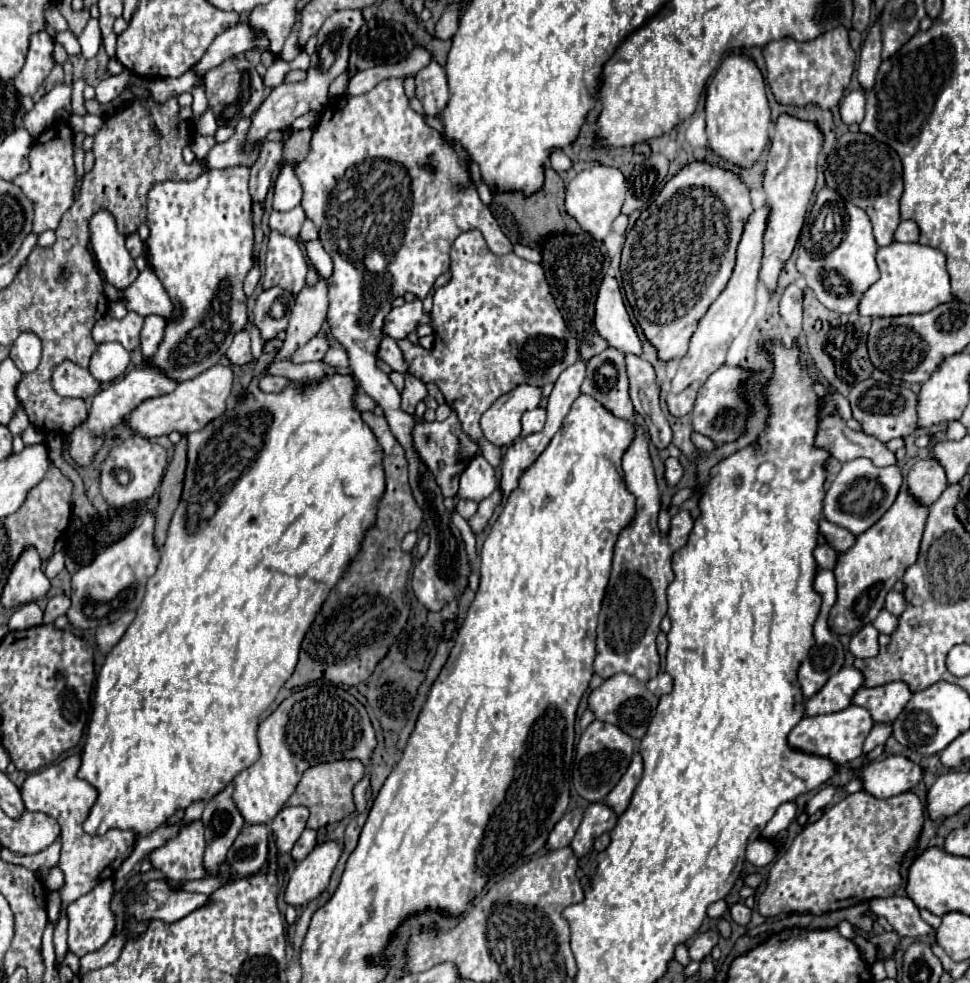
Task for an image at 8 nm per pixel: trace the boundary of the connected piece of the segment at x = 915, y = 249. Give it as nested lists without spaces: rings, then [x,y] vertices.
[[[891,243],[877,251],[881,279],[869,287],[859,303],[859,313],[869,317],[895,317],[909,313],[927,313],[939,303],[953,301],[945,255],[939,249],[921,243]]]

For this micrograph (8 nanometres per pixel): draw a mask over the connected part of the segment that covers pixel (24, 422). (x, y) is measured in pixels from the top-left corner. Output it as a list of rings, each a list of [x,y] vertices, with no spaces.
[[[23,407],[21,409],[17,409],[15,411],[15,415],[13,415],[13,419],[9,421],[9,431],[11,431],[11,435],[21,435],[25,429],[27,429],[27,425],[29,425],[29,419],[27,419],[27,415],[25,415],[25,411],[23,411]]]

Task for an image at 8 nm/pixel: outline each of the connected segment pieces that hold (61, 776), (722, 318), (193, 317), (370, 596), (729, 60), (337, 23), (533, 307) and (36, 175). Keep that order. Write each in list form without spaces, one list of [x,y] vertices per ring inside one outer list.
[[[71,755],[57,765],[49,765],[37,773],[31,773],[21,789],[23,803],[27,805],[29,811],[41,811],[51,815],[53,819],[59,821],[61,825],[61,859],[59,859],[59,869],[63,871],[65,883],[59,889],[61,897],[61,913],[55,925],[55,935],[53,935],[53,945],[55,945],[55,963],[61,967],[65,955],[67,955],[67,905],[75,899],[79,899],[83,893],[89,893],[99,881],[113,877],[115,871],[121,867],[121,863],[133,853],[133,845],[137,835],[133,831],[121,831],[121,829],[109,829],[105,835],[87,835],[83,831],[83,821],[87,819],[95,799],[97,799],[97,789],[89,785],[87,781],[77,777],[81,765],[79,755]]]
[[[763,205],[761,209],[755,209],[753,215],[749,217],[745,231],[743,231],[743,237],[741,237],[741,243],[739,243],[739,249],[737,249],[737,265],[733,269],[733,275],[731,275],[727,287],[721,291],[721,295],[713,301],[709,311],[703,315],[697,331],[691,337],[689,351],[681,359],[679,371],[671,381],[671,393],[667,395],[667,407],[669,407],[669,413],[673,417],[683,417],[683,415],[691,413],[699,387],[707,381],[707,377],[715,369],[719,369],[725,363],[725,353],[727,353],[729,345],[741,333],[749,315],[753,313],[755,287],[757,287],[759,269],[761,269],[763,233],[765,233],[765,225],[767,225],[767,215],[769,215],[769,209]]]
[[[231,167],[231,169],[207,169],[201,177],[197,177],[195,181],[161,181],[155,183],[147,195],[147,225],[151,229],[151,235],[147,239],[147,263],[151,265],[151,269],[155,271],[155,275],[161,279],[163,287],[169,289],[171,299],[175,299],[175,303],[179,303],[179,321],[175,317],[177,325],[167,325],[165,329],[165,337],[163,343],[159,345],[159,351],[151,357],[151,363],[155,367],[159,367],[167,377],[175,379],[175,381],[187,381],[197,377],[199,373],[207,371],[209,367],[217,365],[217,361],[221,359],[221,355],[225,355],[227,347],[231,345],[235,333],[239,333],[245,323],[247,323],[247,297],[243,293],[243,279],[249,273],[249,269],[253,267],[253,221],[251,221],[251,195],[247,189],[249,183],[249,169],[247,167]]]
[[[363,413],[363,419],[373,429],[377,441],[381,443],[381,447],[385,451],[383,469],[385,469],[385,477],[387,477],[387,489],[385,489],[385,495],[379,501],[379,513],[377,513],[375,527],[371,527],[365,533],[359,555],[351,563],[345,577],[329,593],[325,605],[321,607],[321,611],[315,617],[309,633],[305,635],[297,669],[295,669],[293,677],[285,683],[287,689],[305,687],[305,685],[309,685],[311,681],[317,681],[317,679],[327,679],[333,685],[341,685],[341,683],[359,685],[361,681],[365,681],[373,673],[375,665],[385,657],[385,653],[389,651],[391,643],[401,633],[401,629],[405,627],[407,617],[409,617],[409,603],[407,603],[405,585],[407,585],[407,575],[409,575],[409,569],[411,569],[411,555],[401,549],[401,541],[409,531],[419,529],[419,525],[423,521],[423,511],[419,509],[419,505],[417,505],[417,501],[411,493],[409,481],[407,481],[407,457],[403,453],[403,447],[399,445],[399,441],[395,441],[385,417],[377,417],[375,413]]]
[[[731,53],[723,59],[707,87],[705,113],[709,147],[713,153],[739,167],[751,167],[761,157],[769,141],[771,111],[763,75],[751,55]]]
[[[359,9],[337,11],[323,23],[321,31],[317,33],[317,53],[311,59],[311,67],[307,71],[305,83],[283,83],[283,85],[271,89],[271,93],[263,99],[261,107],[251,117],[251,127],[245,135],[247,149],[251,149],[259,141],[265,141],[269,131],[287,129],[287,127],[291,127],[291,123],[297,117],[301,117],[309,111],[321,111],[329,103],[327,89],[329,89],[331,81],[347,69],[347,61],[349,61],[349,53],[351,53],[351,41],[359,33],[361,25],[365,25],[365,19],[363,19],[363,13]]]
[[[479,231],[461,233],[451,249],[451,281],[439,287],[433,295],[433,335],[435,345],[431,351],[411,345],[407,339],[399,341],[399,347],[409,363],[409,369],[421,381],[433,381],[445,395],[447,405],[457,411],[463,431],[481,445],[483,457],[497,467],[501,463],[501,449],[485,445],[479,419],[481,415],[503,395],[515,389],[523,381],[557,381],[561,371],[579,359],[577,339],[569,333],[563,315],[559,313],[547,277],[543,277],[543,267],[515,253],[495,255],[489,251],[483,235]]]
[[[57,123],[45,129],[33,143],[29,153],[31,169],[13,179],[13,183],[25,193],[25,197],[33,203],[33,233],[39,235],[47,229],[57,229],[61,215],[73,205],[77,173],[73,165],[73,129],[69,123]]]

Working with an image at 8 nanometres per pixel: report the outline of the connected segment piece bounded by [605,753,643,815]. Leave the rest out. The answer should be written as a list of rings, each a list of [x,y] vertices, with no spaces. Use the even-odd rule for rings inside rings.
[[[635,753],[627,773],[621,777],[621,781],[615,785],[615,789],[605,799],[605,803],[615,811],[615,815],[621,815],[627,809],[627,805],[631,801],[631,795],[635,791],[635,785],[639,783],[641,773],[643,773],[643,761],[641,761],[639,753]]]

